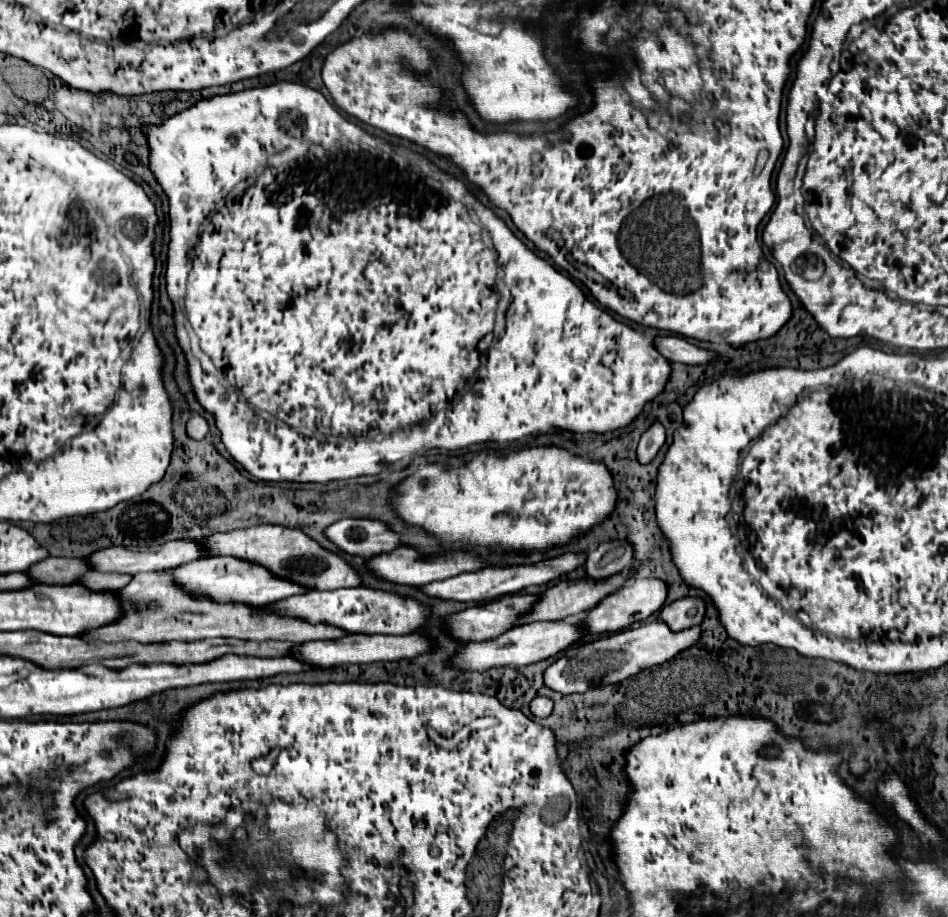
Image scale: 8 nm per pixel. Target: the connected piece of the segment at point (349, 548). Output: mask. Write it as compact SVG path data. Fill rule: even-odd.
M342 519L324 529L328 541L348 555L372 557L400 547L400 537L382 521L374 519Z

